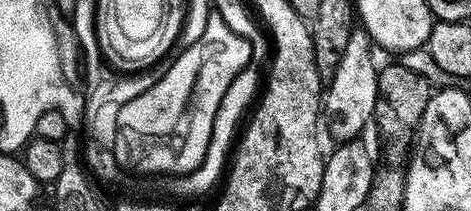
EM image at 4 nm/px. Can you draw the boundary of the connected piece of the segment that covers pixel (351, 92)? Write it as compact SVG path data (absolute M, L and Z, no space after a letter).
M354 28L351 39L347 41L347 51L343 51L343 59L323 93L323 129L324 132L325 129L329 132L333 143L358 140L362 136L365 124L372 119L377 105L379 109L377 92L379 65L378 62L373 62L372 51L374 52L369 34L364 28Z

